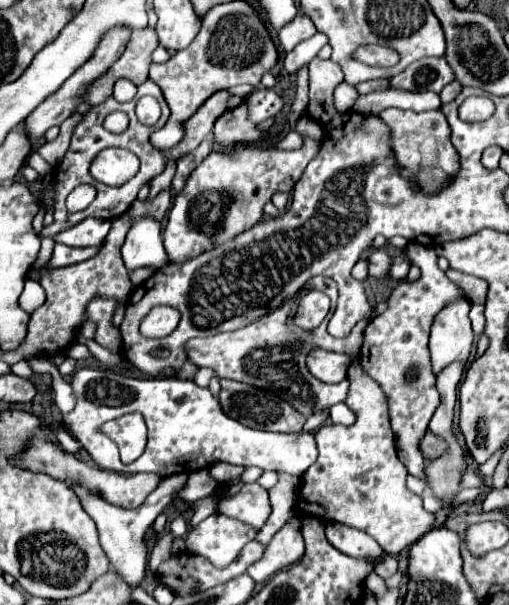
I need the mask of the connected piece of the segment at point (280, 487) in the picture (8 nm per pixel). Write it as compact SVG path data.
M279 474L279 482L269 490L271 500L271 516L267 518L265 526L257 532L255 540L261 544L267 544L277 530L285 526L285 522L295 516L295 502L297 502L297 486L299 478L293 478L291 474Z

